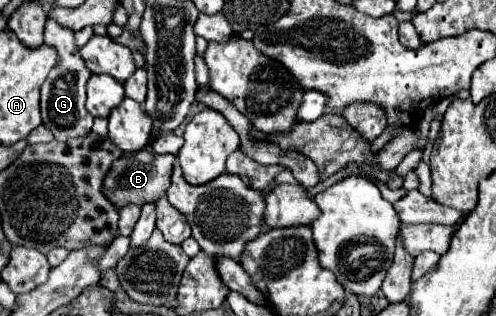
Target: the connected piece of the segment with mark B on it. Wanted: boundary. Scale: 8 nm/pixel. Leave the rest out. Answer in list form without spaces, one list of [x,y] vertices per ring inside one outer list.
[[[148,149],[134,151],[134,153],[124,153],[118,161],[112,163],[110,171],[106,173],[102,193],[110,199],[110,203],[116,209],[126,207],[126,203],[144,205],[144,203],[158,201],[160,197],[166,195],[166,189],[170,187],[172,163],[174,163],[174,155],[154,155]]]

